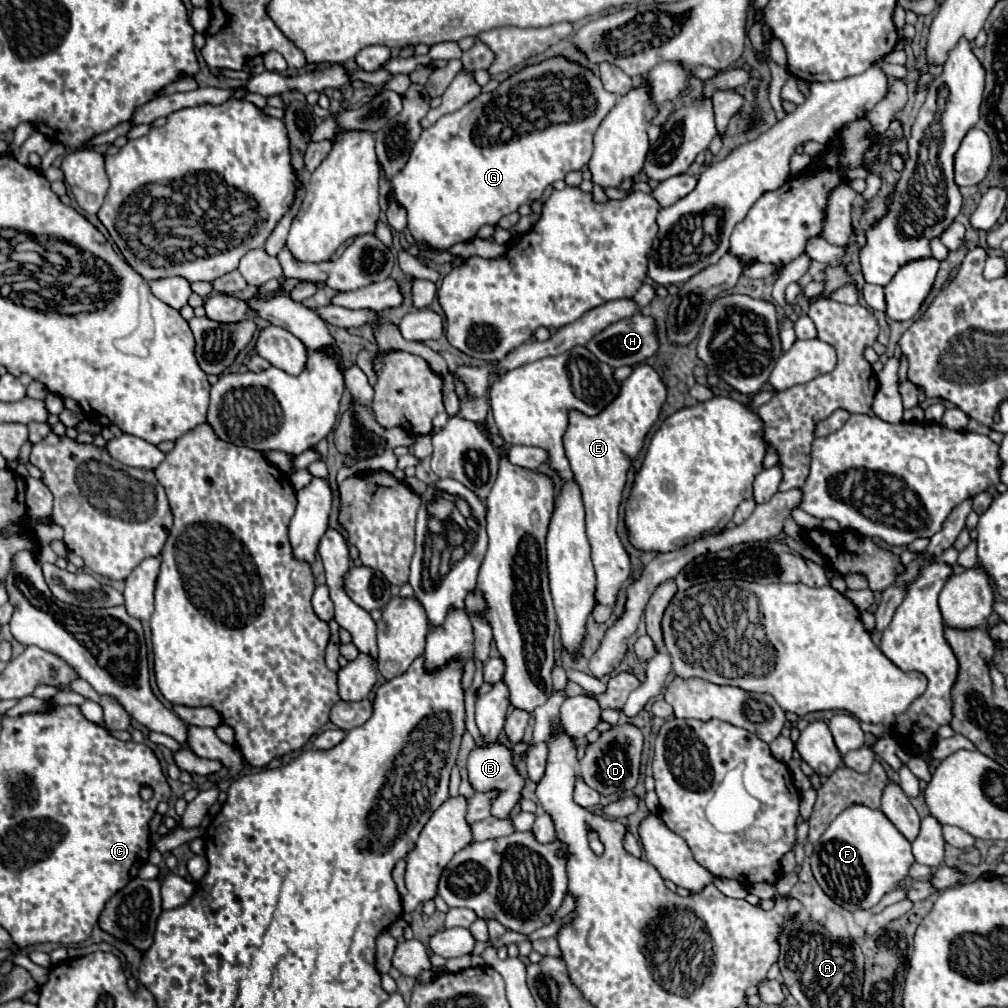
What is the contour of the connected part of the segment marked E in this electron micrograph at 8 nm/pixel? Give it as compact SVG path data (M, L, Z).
M637 364L633 368L633 374L621 382L619 394L597 416L569 410L569 426L563 434L563 448L585 506L587 538L597 572L597 604L593 610L597 622L605 622L611 616L617 592L629 576L629 554L625 552L617 536L619 506L627 482L627 470L641 452L645 434L655 424L665 402L665 394L667 388L661 382L659 374L649 364Z

